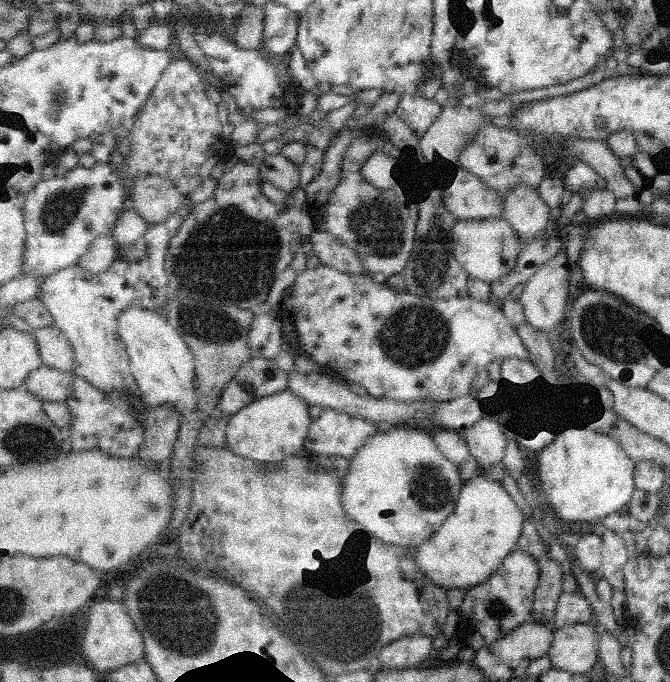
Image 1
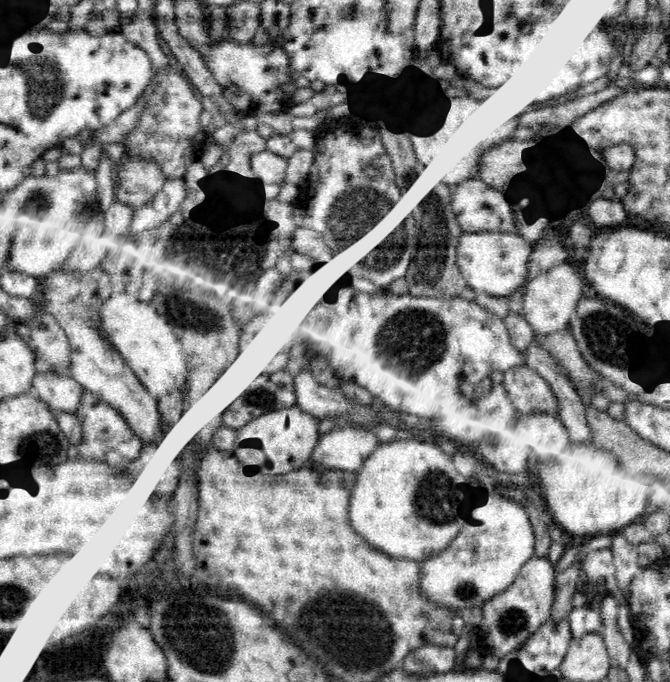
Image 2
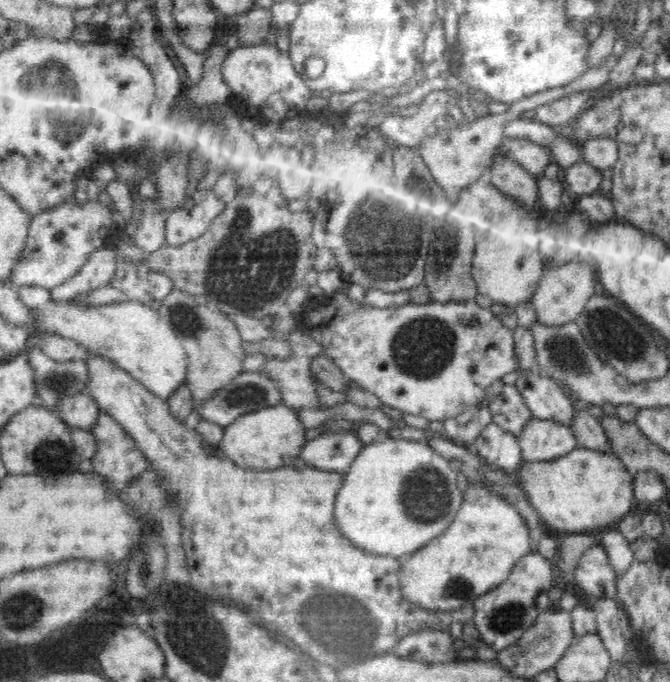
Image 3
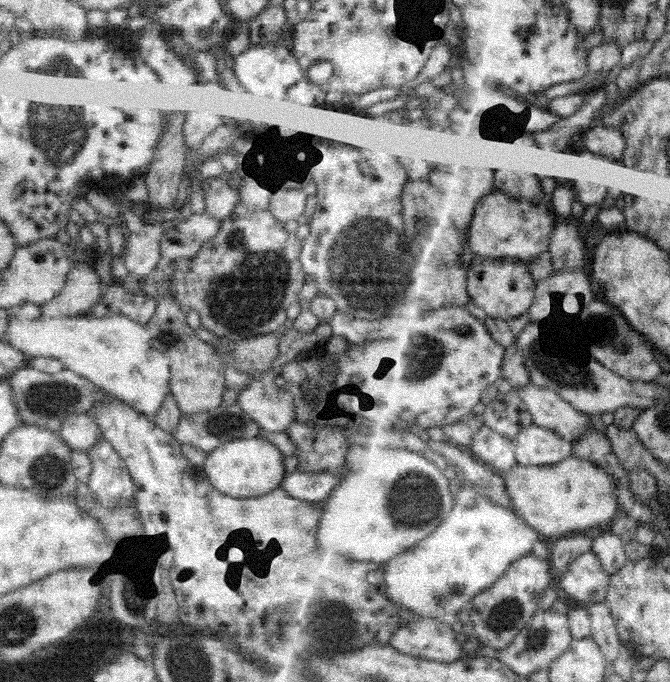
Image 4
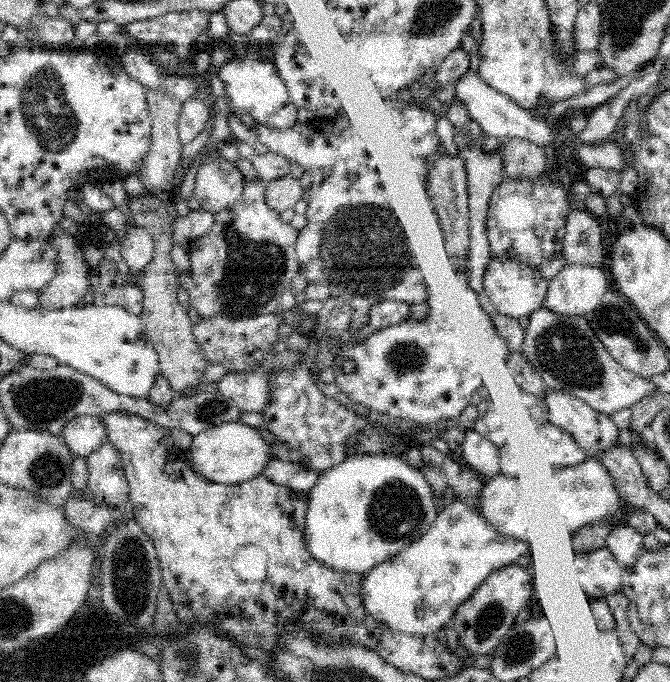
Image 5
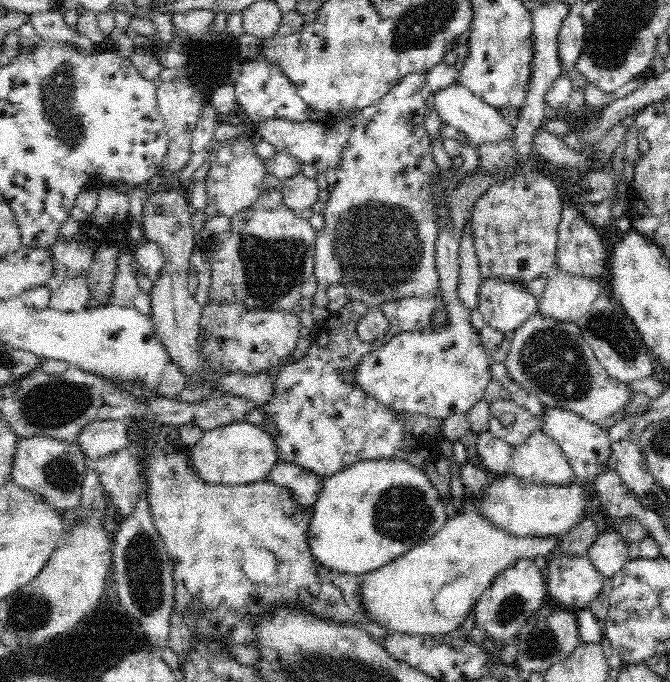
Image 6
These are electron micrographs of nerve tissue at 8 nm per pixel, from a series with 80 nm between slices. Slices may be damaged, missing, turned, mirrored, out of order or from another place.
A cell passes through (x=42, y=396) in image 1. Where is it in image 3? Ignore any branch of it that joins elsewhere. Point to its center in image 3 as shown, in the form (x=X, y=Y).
(x=81, y=412)

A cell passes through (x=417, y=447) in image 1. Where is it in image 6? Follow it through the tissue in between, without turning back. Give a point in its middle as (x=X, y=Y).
(x=363, y=520)

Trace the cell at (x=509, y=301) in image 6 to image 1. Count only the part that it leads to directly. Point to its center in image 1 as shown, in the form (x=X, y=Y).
(x=489, y=250)

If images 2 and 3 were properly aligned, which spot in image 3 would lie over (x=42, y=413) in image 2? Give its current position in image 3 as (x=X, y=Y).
(x=47, y=417)

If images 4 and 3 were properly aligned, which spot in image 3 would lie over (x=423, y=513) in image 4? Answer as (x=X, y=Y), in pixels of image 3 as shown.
(x=429, y=515)

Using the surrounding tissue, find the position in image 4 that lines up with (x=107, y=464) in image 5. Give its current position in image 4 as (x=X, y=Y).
(x=114, y=474)

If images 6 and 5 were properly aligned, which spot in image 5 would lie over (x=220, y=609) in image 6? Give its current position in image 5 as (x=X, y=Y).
(x=215, y=611)

